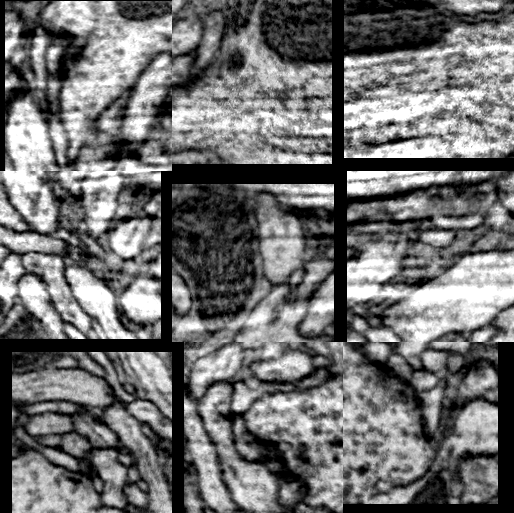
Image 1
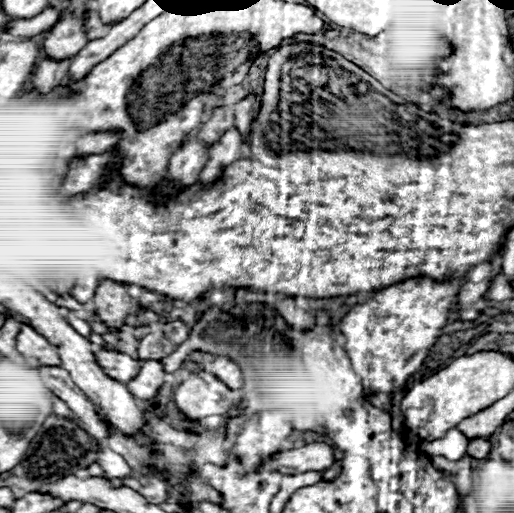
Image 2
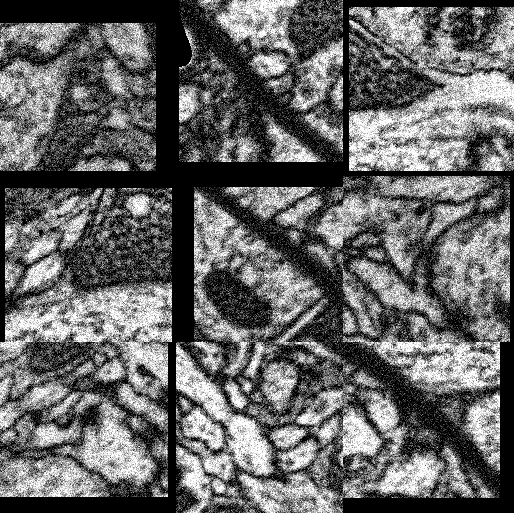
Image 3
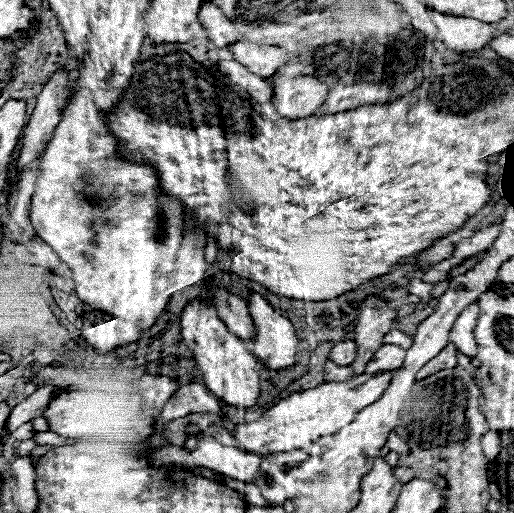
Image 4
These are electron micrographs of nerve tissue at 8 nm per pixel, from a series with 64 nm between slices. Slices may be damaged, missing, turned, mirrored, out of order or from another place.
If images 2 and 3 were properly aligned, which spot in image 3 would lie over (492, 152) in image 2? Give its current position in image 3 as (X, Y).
(473, 95)

